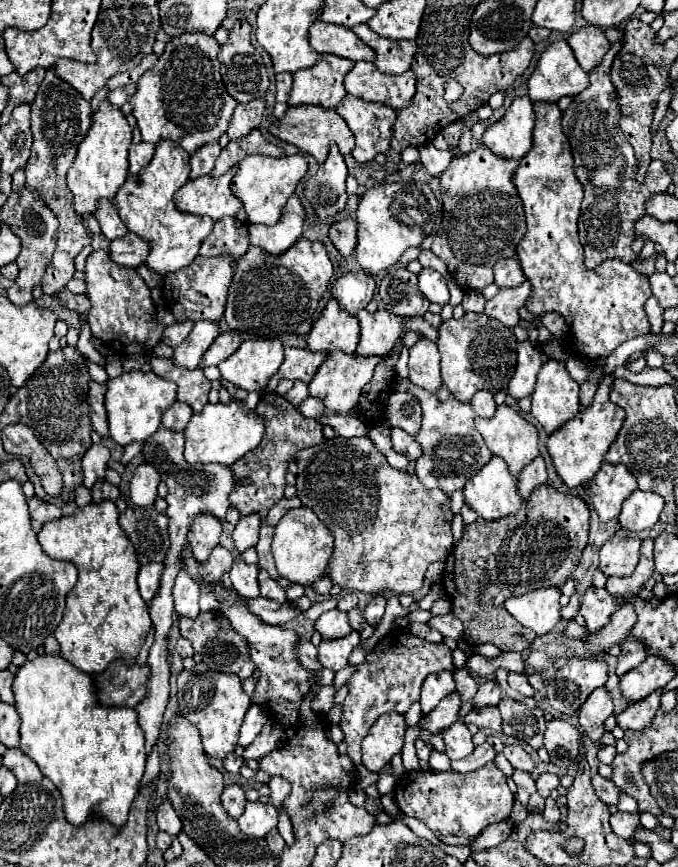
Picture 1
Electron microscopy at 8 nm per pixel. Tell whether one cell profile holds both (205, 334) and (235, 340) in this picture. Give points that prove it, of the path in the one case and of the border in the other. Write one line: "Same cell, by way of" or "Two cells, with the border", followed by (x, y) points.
Two cells, with the border (201, 367), (202, 356), (204, 356), (206, 350), (210, 348), (210, 346), (214, 343), (214, 340), (216, 340), (216, 338), (222, 333)

